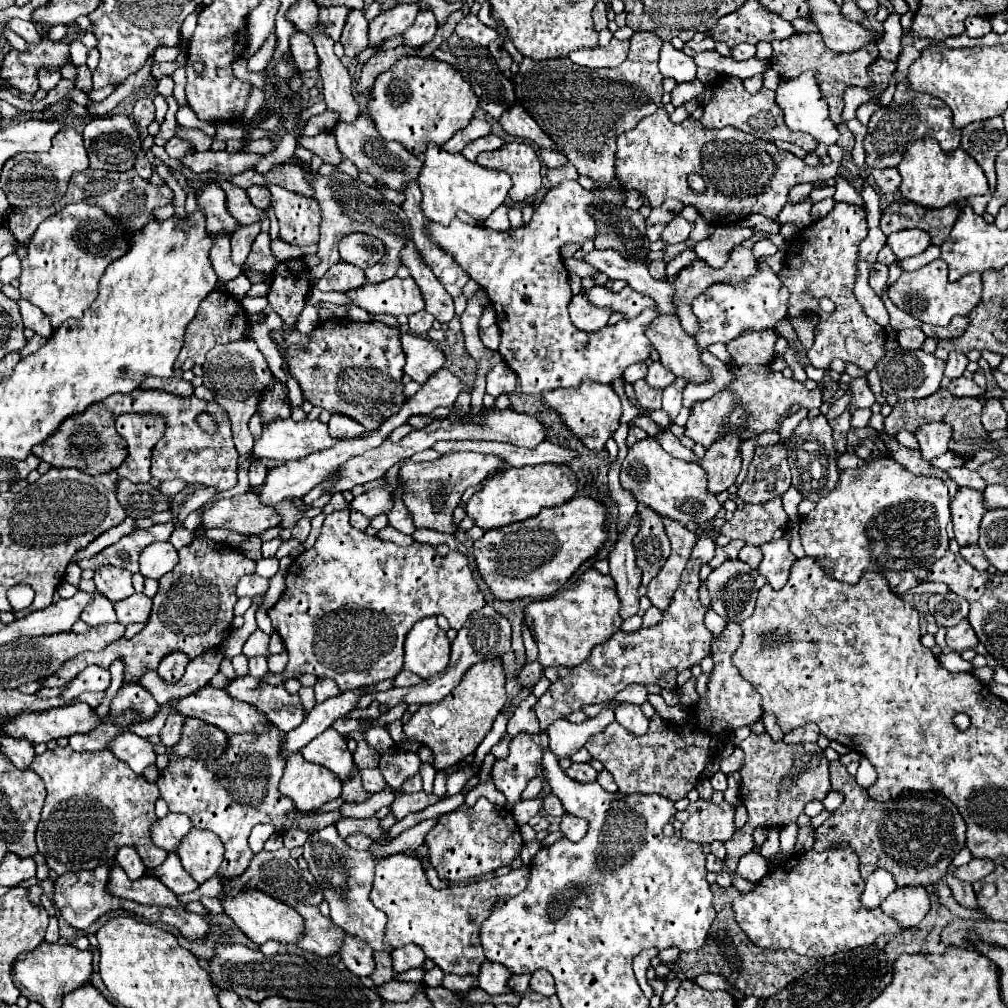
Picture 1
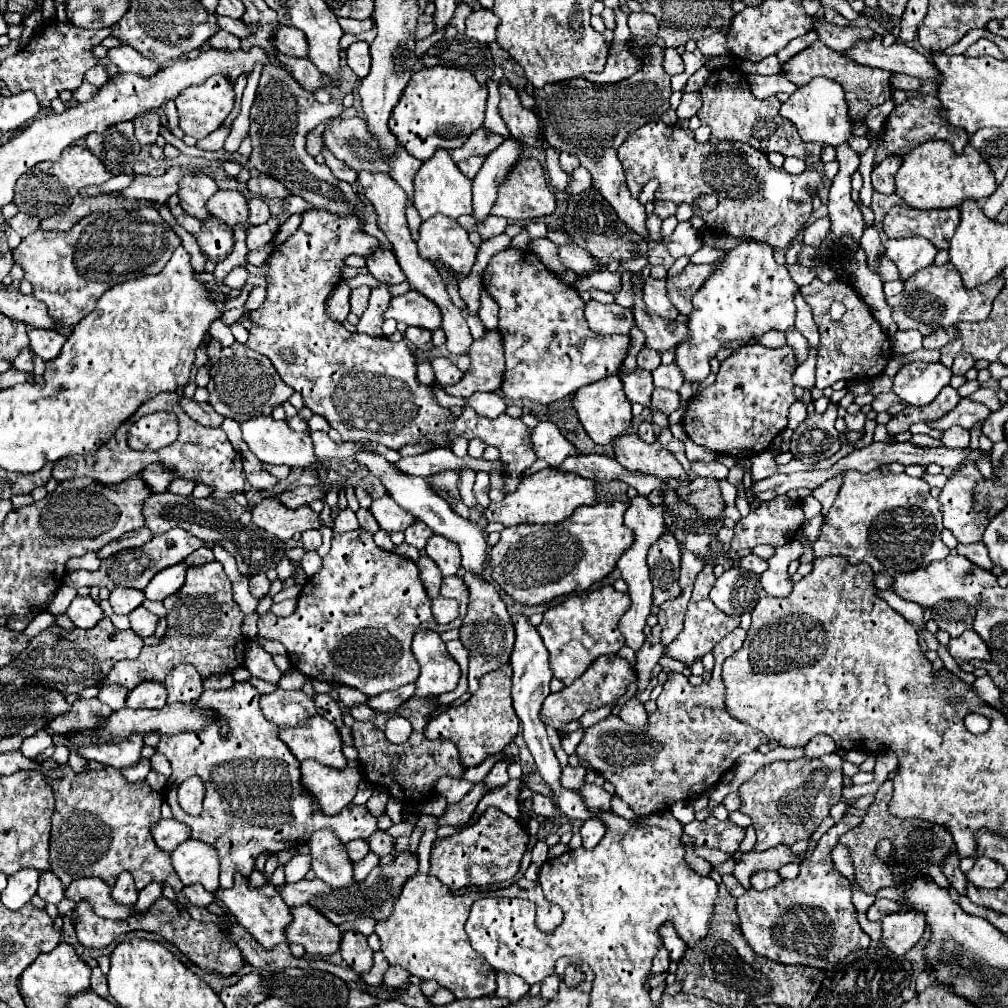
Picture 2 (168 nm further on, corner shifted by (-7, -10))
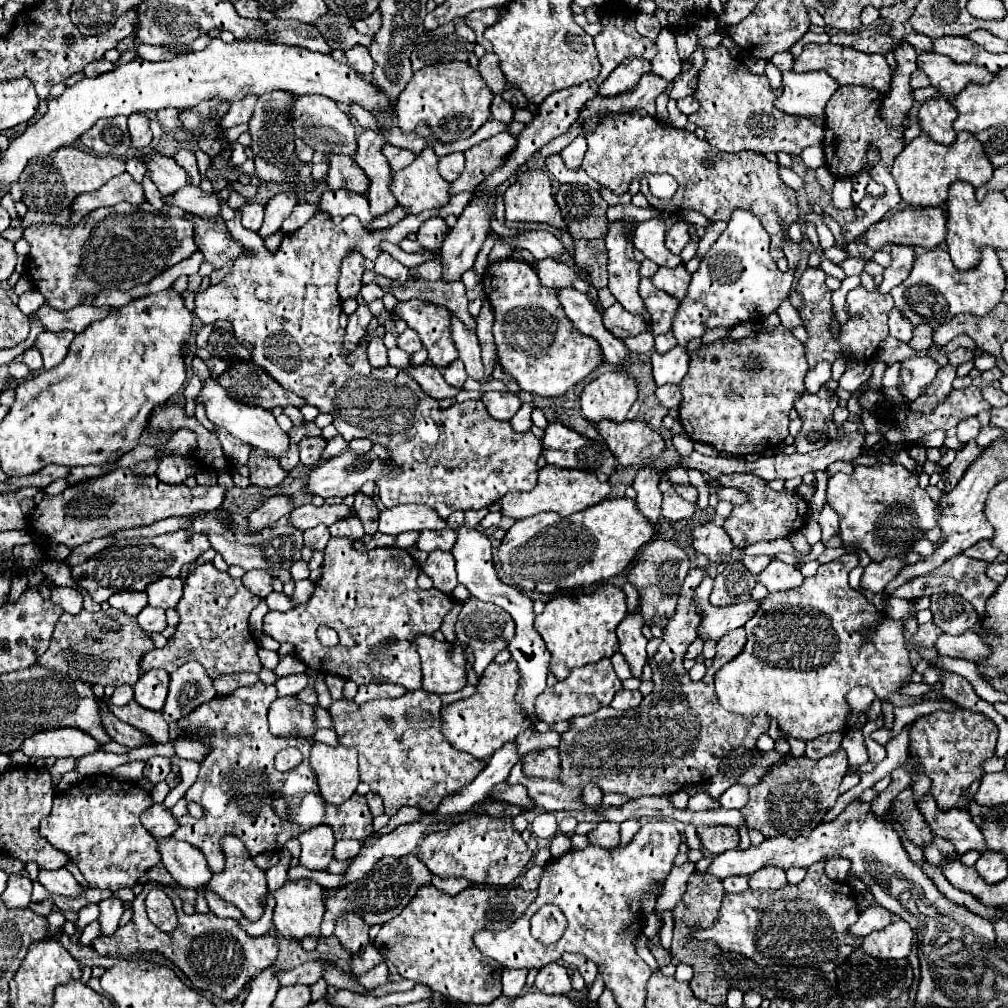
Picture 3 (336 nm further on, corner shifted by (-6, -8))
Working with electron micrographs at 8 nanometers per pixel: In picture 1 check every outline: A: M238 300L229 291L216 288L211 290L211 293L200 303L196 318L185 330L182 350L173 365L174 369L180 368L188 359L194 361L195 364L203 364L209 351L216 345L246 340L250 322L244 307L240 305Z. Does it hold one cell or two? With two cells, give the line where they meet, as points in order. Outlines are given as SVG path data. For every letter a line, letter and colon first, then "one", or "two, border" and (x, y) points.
A: one

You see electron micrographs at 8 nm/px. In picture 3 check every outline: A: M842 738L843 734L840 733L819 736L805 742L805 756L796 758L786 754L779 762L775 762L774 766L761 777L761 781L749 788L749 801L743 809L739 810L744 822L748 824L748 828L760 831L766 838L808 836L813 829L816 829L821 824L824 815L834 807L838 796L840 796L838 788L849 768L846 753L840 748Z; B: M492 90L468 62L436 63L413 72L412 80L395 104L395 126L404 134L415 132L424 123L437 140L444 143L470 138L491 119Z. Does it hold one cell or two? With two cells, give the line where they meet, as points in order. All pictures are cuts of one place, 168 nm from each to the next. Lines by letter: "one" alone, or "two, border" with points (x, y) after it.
A: two, border (840, 749), (838, 748), (834, 752), (816, 759), (804, 756)
B: one

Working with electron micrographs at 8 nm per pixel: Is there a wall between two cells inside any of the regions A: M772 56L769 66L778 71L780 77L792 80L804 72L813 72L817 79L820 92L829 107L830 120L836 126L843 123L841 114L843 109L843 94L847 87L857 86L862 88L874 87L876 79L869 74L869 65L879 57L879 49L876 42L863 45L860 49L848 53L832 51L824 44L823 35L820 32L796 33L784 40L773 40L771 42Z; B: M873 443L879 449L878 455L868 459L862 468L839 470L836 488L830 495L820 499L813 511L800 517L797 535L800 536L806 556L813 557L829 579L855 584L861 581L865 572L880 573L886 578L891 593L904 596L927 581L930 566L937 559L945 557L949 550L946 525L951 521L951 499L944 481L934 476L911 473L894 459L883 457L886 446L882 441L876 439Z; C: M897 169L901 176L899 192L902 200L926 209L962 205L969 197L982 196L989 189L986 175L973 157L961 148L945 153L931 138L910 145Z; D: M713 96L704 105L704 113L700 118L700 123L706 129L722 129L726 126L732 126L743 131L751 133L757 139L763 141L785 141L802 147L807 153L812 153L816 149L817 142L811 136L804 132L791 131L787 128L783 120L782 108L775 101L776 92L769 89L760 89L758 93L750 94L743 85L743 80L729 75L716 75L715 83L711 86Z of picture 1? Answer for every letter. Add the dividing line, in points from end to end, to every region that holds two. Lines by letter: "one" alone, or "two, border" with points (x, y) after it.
A: one
B: one
C: one
D: one

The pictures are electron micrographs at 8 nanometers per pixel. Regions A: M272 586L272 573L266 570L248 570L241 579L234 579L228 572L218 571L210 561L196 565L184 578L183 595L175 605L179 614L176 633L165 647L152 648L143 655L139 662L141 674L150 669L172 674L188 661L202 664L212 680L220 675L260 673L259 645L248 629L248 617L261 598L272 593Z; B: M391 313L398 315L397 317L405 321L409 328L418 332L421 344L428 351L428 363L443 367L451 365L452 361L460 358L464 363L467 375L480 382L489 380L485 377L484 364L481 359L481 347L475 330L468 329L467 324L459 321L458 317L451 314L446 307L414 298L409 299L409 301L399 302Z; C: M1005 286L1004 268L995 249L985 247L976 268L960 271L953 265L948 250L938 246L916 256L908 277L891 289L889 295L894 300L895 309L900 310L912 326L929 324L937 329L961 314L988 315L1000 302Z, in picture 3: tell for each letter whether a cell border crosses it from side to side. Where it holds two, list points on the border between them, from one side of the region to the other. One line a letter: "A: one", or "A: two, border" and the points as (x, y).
A: two, border (241, 579), (245, 588), (254, 595), (261, 597)
B: two, border (450, 313), (448, 315), (450, 335), (459, 357)
C: one

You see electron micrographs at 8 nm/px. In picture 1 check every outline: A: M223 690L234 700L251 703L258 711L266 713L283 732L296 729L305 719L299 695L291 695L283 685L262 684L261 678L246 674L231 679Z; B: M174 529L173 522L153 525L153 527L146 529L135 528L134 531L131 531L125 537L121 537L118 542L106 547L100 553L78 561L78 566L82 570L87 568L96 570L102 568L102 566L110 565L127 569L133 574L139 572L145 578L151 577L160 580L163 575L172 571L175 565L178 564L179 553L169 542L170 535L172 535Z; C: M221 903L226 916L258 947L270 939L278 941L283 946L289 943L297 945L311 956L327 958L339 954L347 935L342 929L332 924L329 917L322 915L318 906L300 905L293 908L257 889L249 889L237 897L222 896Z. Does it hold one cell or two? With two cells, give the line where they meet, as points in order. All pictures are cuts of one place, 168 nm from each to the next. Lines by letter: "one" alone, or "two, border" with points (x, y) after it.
A: one
B: two, border (168, 541), (155, 541), (138, 555), (139, 571)
C: two, border (295, 908), (303, 918), (304, 926), (303, 933), (297, 944)

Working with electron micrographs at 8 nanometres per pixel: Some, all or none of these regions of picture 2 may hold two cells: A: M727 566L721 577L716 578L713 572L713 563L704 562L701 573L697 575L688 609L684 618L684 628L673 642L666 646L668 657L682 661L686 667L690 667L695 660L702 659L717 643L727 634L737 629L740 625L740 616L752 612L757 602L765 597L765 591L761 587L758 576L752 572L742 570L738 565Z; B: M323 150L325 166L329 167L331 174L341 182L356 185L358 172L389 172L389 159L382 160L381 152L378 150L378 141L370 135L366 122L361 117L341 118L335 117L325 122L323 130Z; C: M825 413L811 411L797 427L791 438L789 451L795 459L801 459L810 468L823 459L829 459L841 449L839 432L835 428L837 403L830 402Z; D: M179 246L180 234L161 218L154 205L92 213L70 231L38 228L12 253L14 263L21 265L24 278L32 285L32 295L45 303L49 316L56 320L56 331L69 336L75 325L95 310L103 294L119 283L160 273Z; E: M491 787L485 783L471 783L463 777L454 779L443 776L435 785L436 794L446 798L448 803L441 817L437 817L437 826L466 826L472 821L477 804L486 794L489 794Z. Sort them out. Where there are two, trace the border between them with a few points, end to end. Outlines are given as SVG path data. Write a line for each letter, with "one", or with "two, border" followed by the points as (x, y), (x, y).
A: two, border (716, 578), (708, 597), (719, 609), (727, 614), (739, 616)
B: two, border (324, 148), (328, 148), (341, 161), (357, 172)
C: one
D: one
E: two, border (473, 783), (456, 802), (448, 804)

